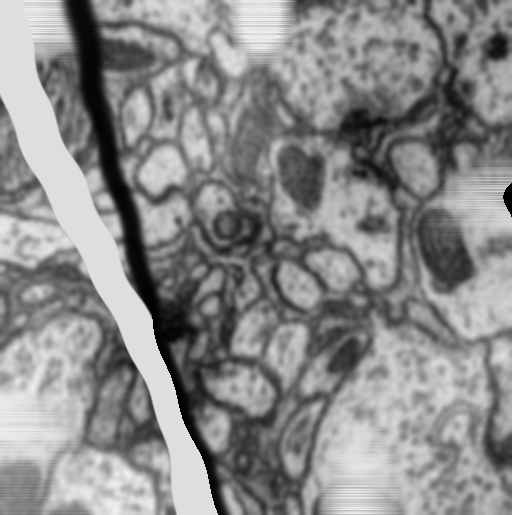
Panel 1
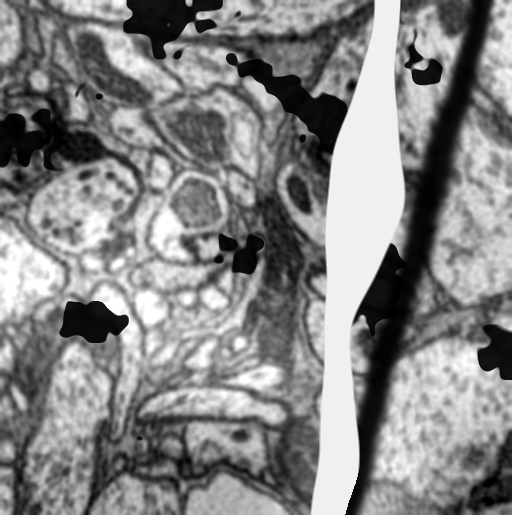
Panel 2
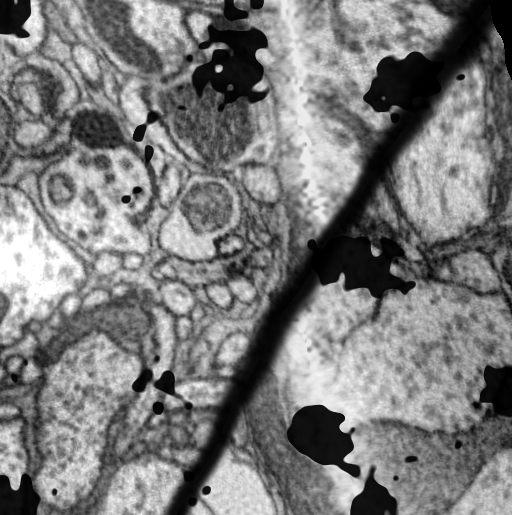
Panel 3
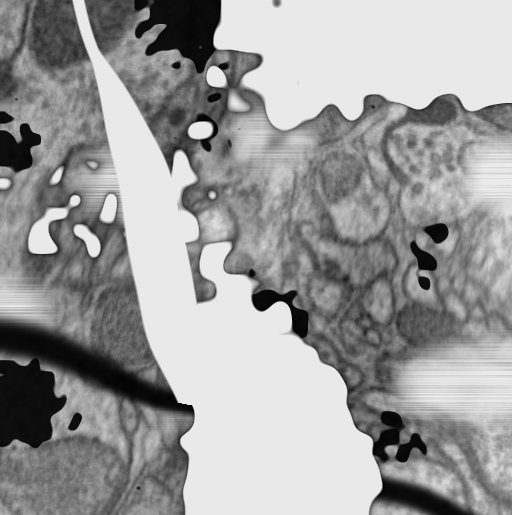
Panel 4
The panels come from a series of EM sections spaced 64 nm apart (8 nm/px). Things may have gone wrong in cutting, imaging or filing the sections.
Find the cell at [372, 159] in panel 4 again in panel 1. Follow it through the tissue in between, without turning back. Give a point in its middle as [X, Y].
[136, 112]

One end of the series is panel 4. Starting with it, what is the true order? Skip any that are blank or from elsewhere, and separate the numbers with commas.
4, 3, 2, 1

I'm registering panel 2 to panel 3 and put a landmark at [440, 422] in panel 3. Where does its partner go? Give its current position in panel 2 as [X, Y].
[428, 485]

